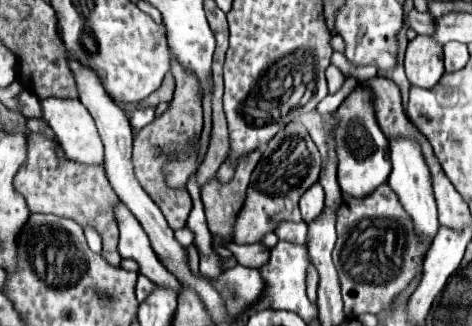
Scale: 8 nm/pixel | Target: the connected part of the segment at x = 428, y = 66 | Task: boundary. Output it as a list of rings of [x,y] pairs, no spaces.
[[[416,36],[406,48],[406,76],[412,86],[432,88],[444,74],[442,44],[434,44],[430,36]]]

